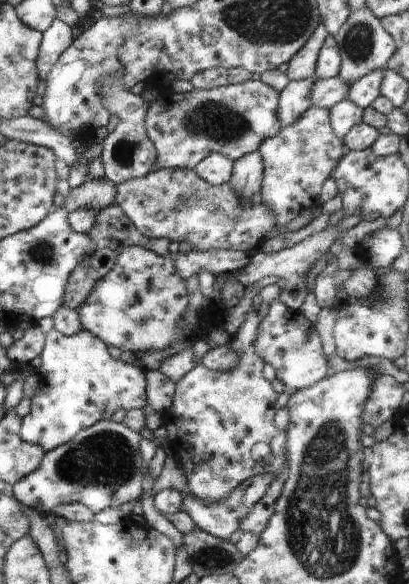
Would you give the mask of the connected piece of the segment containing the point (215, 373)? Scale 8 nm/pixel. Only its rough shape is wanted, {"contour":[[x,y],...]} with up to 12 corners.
{"contour":[[252,307],[228,371],[195,365],[162,413],[194,497],[274,476],[239,523],[259,536],[290,469]]}

